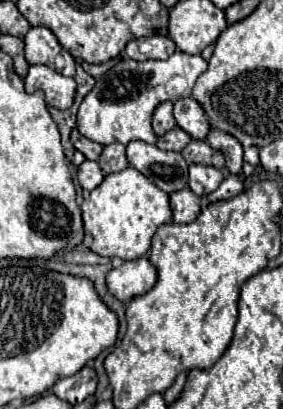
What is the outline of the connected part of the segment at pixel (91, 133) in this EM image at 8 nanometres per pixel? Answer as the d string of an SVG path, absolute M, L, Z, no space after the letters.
M175 50L167 60L127 60L121 58L107 74L97 78L93 90L83 98L77 112L77 130L103 146L111 142L129 144L133 140L143 140L155 144L157 136L151 128L153 110L161 102L175 102L179 98L189 98L195 80L207 70L207 62L201 56L191 56Z

